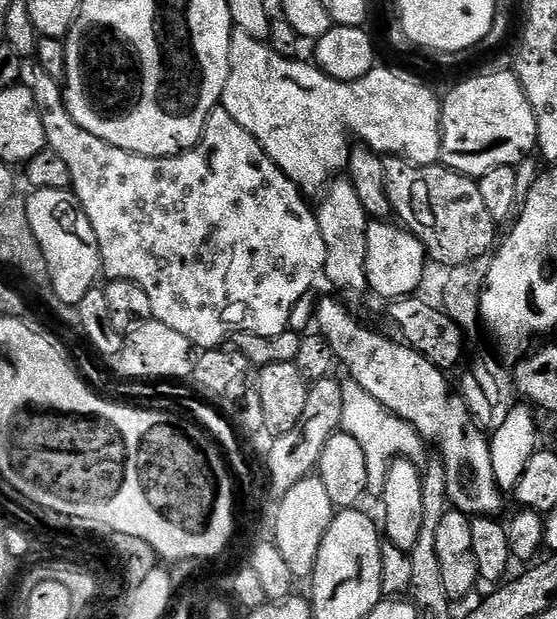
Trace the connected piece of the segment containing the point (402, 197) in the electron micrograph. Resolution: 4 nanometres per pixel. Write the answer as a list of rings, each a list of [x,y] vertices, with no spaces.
[[[383,157],[385,163],[385,191],[394,216],[427,249],[432,262],[440,261],[443,267],[464,265],[478,257],[488,256],[496,248],[495,229],[497,223],[485,208],[479,182],[476,178],[466,177],[457,171],[447,169],[442,163],[434,165],[415,165],[402,161],[399,157]]]

